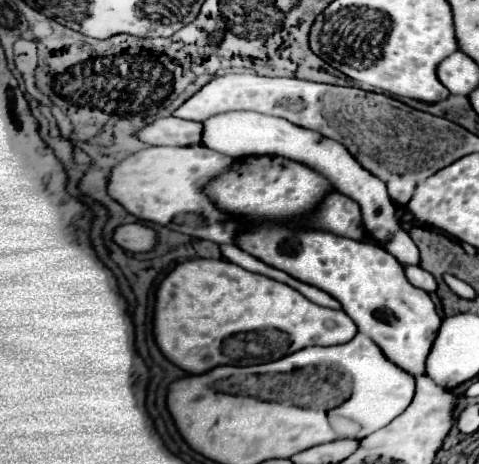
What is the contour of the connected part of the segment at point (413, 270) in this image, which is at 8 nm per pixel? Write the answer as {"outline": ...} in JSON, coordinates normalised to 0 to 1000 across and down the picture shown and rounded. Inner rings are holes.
{"outline":[[[837,571],[837,575],[846,584],[846,597],[860,614],[891,627],[891,631],[908,631],[912,627],[912,601],[896,584],[887,584],[875,571]]]}

